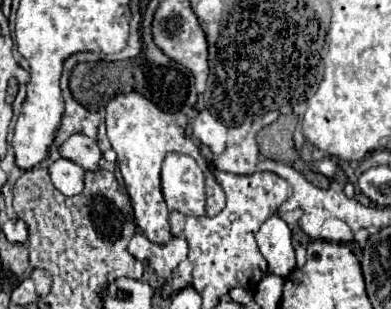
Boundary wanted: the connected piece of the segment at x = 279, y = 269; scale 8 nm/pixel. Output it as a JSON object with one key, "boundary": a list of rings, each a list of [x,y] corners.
{"boundary":[[[275,214],[261,224],[255,238],[263,258],[269,264],[269,272],[281,278],[289,276],[289,272],[295,268],[295,254],[291,246],[289,226]]]}

